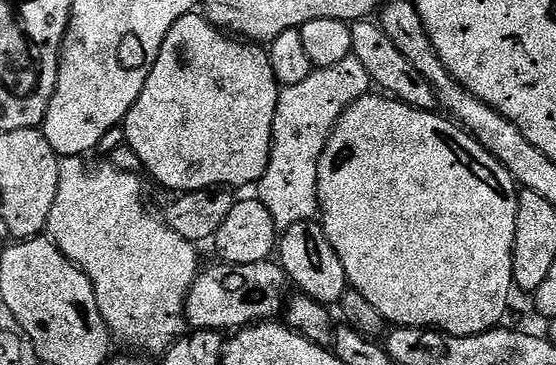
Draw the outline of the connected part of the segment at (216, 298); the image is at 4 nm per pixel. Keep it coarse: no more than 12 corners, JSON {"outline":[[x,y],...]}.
{"outline":[[216,262],[187,294],[192,328],[234,332],[284,310],[278,262]]}

